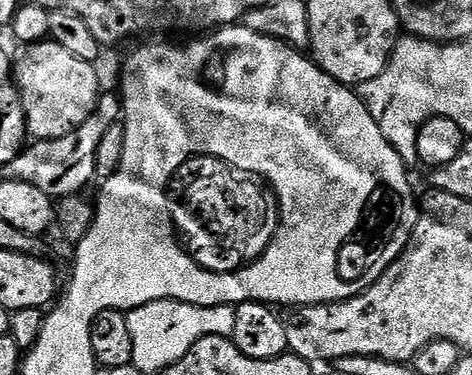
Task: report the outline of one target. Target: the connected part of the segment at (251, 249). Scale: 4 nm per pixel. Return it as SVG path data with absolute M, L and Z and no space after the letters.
M194 149L174 165L174 173L162 185L162 229L166 229L166 241L186 257L186 265L194 273L242 277L278 241L278 233L282 233L282 197L278 197L278 185L266 173L254 173L254 169L242 169L226 157L218 157L218 153Z

